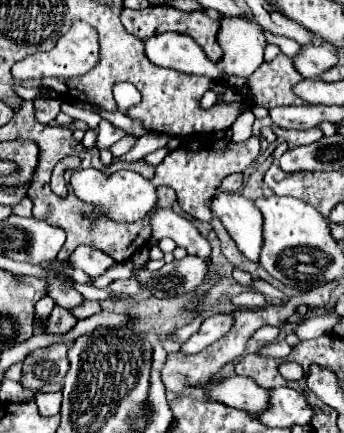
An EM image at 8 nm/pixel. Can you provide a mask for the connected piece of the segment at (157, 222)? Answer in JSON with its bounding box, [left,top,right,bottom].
[152,208,210,256]

